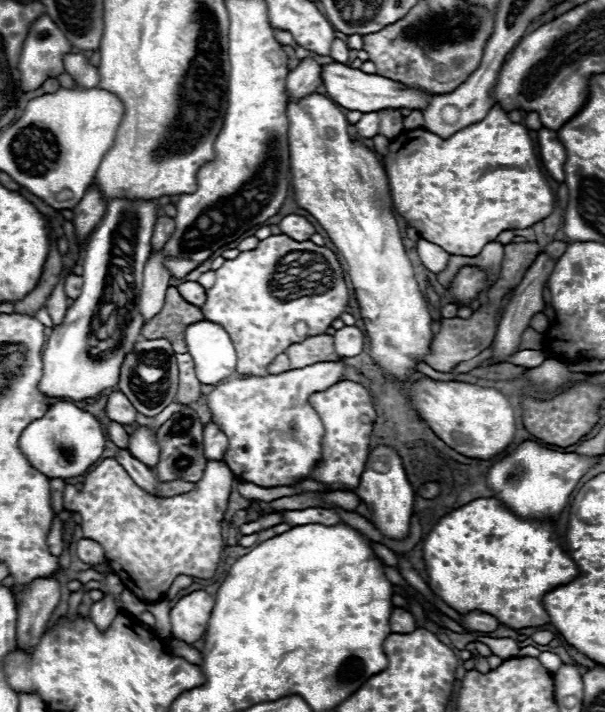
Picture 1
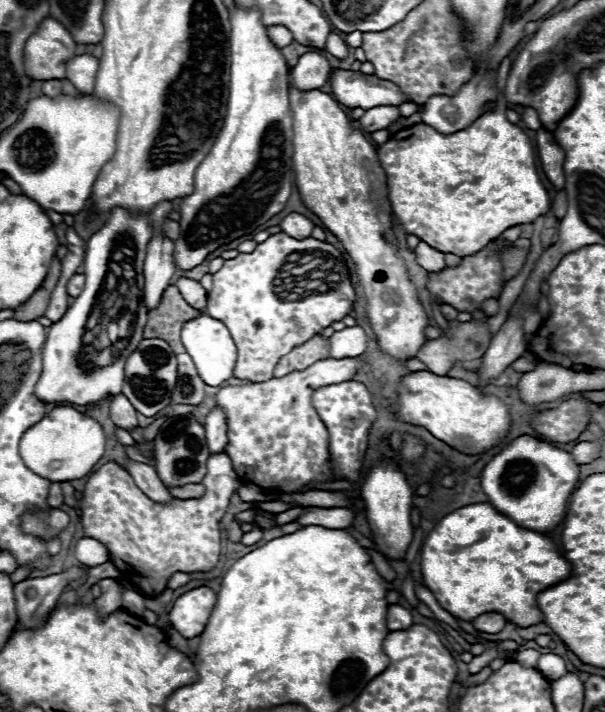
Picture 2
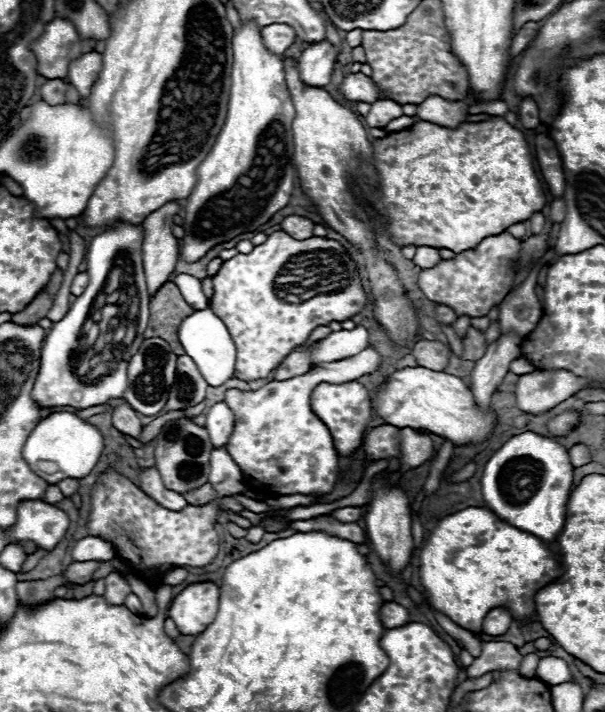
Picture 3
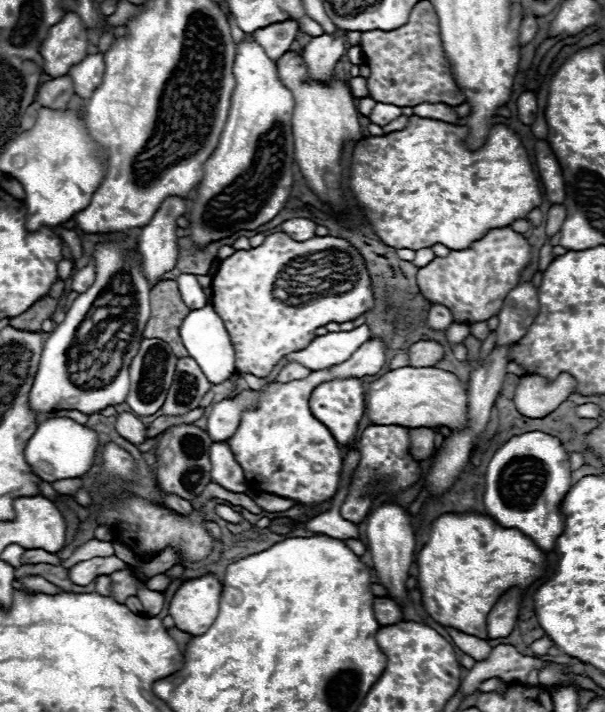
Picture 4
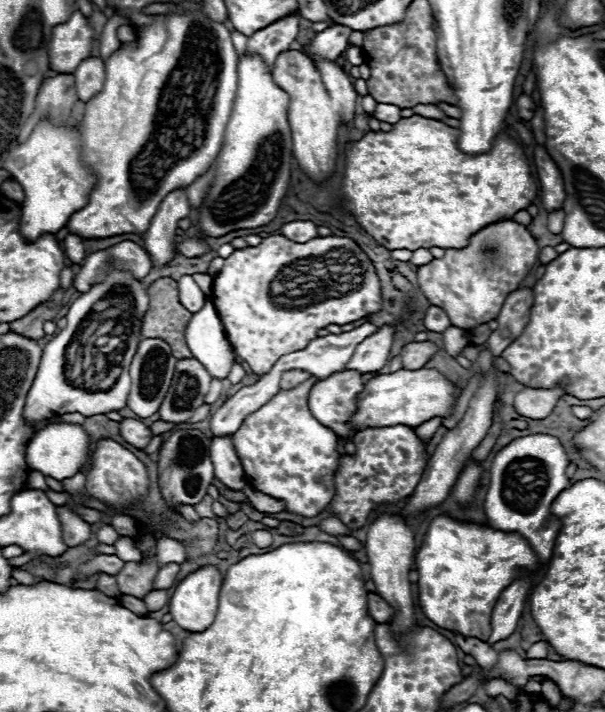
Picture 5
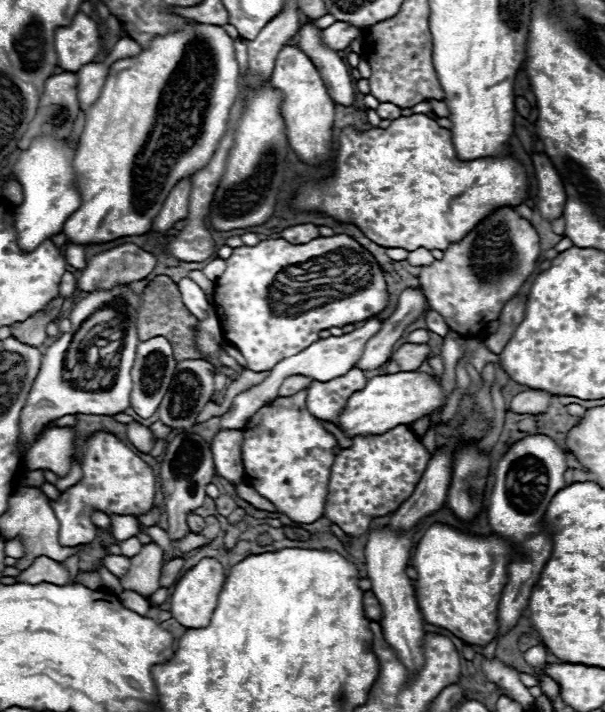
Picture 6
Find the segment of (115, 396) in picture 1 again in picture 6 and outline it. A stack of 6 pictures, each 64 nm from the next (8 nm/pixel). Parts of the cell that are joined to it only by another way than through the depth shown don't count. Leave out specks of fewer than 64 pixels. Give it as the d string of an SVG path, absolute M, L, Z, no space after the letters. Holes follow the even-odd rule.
M132 422L132 424L128 424L126 434L128 434L128 440L130 440L130 442L140 450L140 452L150 454L150 450L154 448L156 438L154 438L154 434L150 432L150 428L146 428L146 426L142 426L142 424Z

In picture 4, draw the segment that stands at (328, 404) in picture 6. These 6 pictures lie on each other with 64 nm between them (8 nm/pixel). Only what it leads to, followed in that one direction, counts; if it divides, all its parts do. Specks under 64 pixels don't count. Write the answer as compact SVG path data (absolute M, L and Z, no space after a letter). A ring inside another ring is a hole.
M334 378L318 384L310 396L310 410L340 444L352 444L358 434L358 422L364 416L364 386L360 378Z

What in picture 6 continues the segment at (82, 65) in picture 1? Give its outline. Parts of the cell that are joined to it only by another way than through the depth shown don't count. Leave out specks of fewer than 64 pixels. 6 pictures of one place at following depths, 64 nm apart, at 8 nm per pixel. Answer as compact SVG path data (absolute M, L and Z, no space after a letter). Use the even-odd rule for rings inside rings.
M90 62L90 64L82 66L82 70L78 70L76 74L78 74L78 98L82 102L82 112L86 114L88 108L100 96L100 90L102 90L106 74L108 74L108 66L100 64L100 62Z

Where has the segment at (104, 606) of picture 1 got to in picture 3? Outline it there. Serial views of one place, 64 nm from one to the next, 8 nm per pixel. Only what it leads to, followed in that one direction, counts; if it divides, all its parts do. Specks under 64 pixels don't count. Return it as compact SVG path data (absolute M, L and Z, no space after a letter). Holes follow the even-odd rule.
M112 572L104 580L106 580L106 594L104 594L106 602L108 604L124 604L124 598L132 592L126 578L122 578L122 574L118 574L118 572Z

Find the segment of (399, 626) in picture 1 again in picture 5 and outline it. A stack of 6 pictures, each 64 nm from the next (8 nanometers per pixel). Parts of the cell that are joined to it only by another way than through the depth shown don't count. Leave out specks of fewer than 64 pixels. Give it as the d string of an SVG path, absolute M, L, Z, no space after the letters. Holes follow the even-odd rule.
M368 592L368 614L378 622L384 624L392 618L392 610L390 606L386 606L386 602L382 602L382 598L378 598L378 594Z

